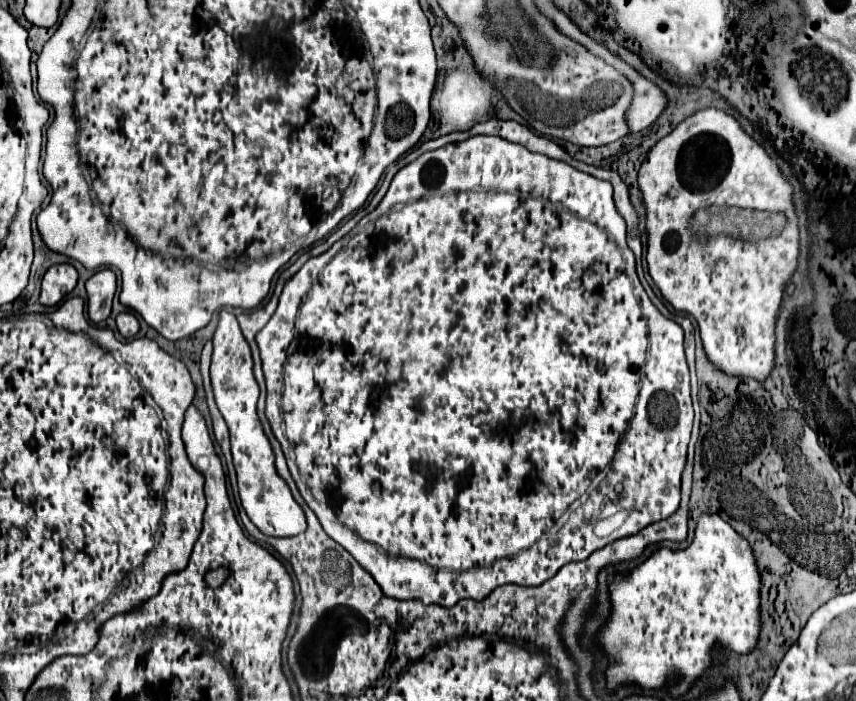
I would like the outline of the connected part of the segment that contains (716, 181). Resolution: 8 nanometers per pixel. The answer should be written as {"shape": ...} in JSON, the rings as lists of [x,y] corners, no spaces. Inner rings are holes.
{"shape":[[[703,108],[687,116],[647,152],[639,168],[637,184],[647,210],[647,264],[655,286],[677,312],[691,314],[697,320],[703,350],[719,372],[733,378],[767,380],[769,372],[775,370],[775,324],[783,302],[783,288],[799,266],[799,220],[791,182],[783,176],[767,150],[749,136],[731,114],[719,108]],[[713,204],[785,212],[789,224],[773,242],[751,244],[737,242],[729,236],[719,236],[715,242],[699,242],[689,234],[687,222],[695,210]]]}

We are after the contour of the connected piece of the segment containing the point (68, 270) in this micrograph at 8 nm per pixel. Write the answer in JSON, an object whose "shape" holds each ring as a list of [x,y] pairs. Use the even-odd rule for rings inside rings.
{"shape":[[[55,264],[51,266],[41,284],[41,296],[39,302],[45,306],[59,304],[77,284],[77,270],[71,264]]]}

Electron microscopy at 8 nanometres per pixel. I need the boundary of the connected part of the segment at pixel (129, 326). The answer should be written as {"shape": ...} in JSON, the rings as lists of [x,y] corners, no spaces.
{"shape":[[[121,312],[117,316],[117,328],[123,338],[133,338],[139,332],[139,320],[131,312]]]}

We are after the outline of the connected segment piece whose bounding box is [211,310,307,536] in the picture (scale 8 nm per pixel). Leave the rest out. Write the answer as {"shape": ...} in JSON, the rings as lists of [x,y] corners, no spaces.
{"shape":[[[223,310],[213,336],[213,362],[211,362],[211,384],[215,402],[223,414],[231,432],[231,454],[237,470],[241,504],[253,524],[265,536],[297,536],[305,532],[307,522],[301,506],[291,496],[289,486],[275,472],[275,456],[271,444],[257,418],[259,386],[253,378],[253,360],[247,340],[241,334],[235,314]]]}

